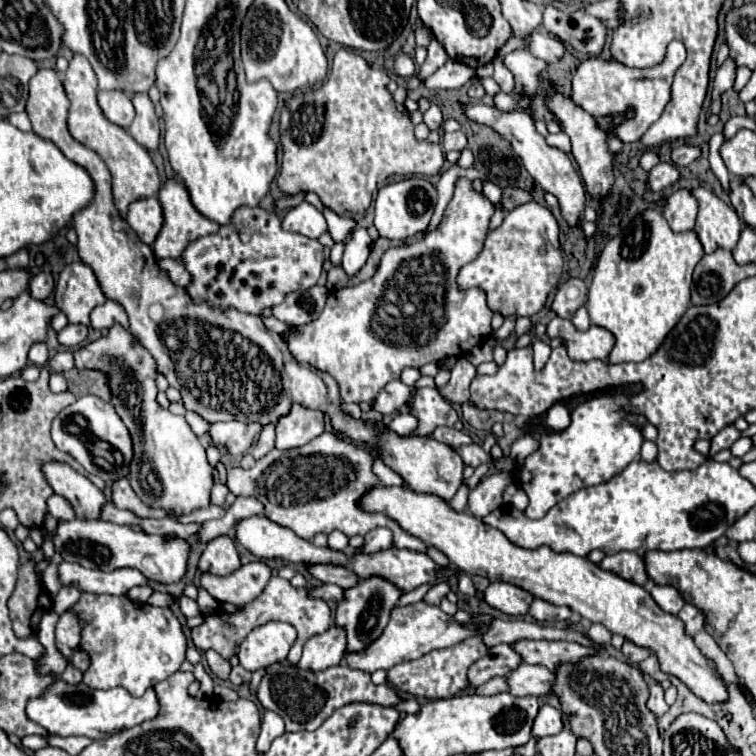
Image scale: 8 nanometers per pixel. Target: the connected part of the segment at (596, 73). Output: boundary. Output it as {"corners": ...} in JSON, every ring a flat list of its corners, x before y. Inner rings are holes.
{"corners":[[672,41,666,51,666,61,662,61,662,65,656,65,652,69,630,69,618,61,602,61,590,57,578,65,578,71,572,79,572,101,586,113,590,113,602,131,612,133,622,143,640,141,646,129,662,115,662,109,670,99,670,81,684,59,686,49,680,41],[628,109,634,111,632,119,614,125,612,117,624,115]]}

